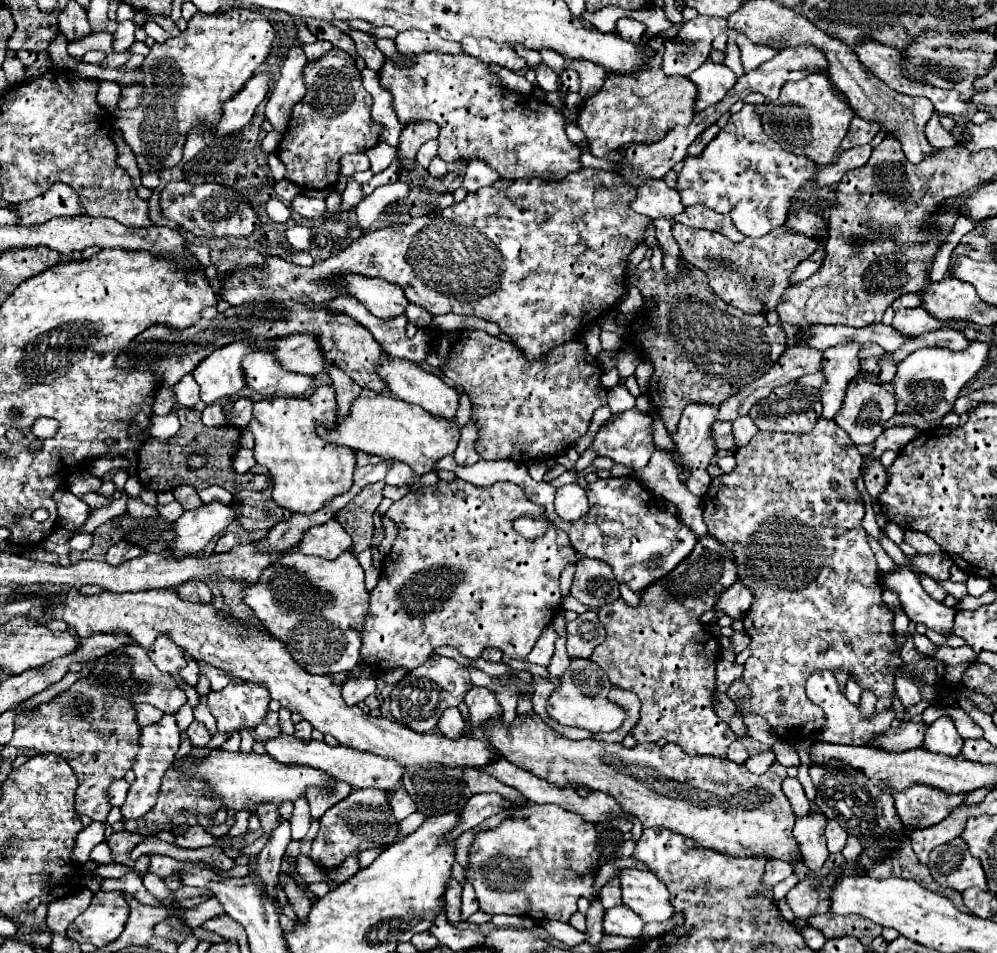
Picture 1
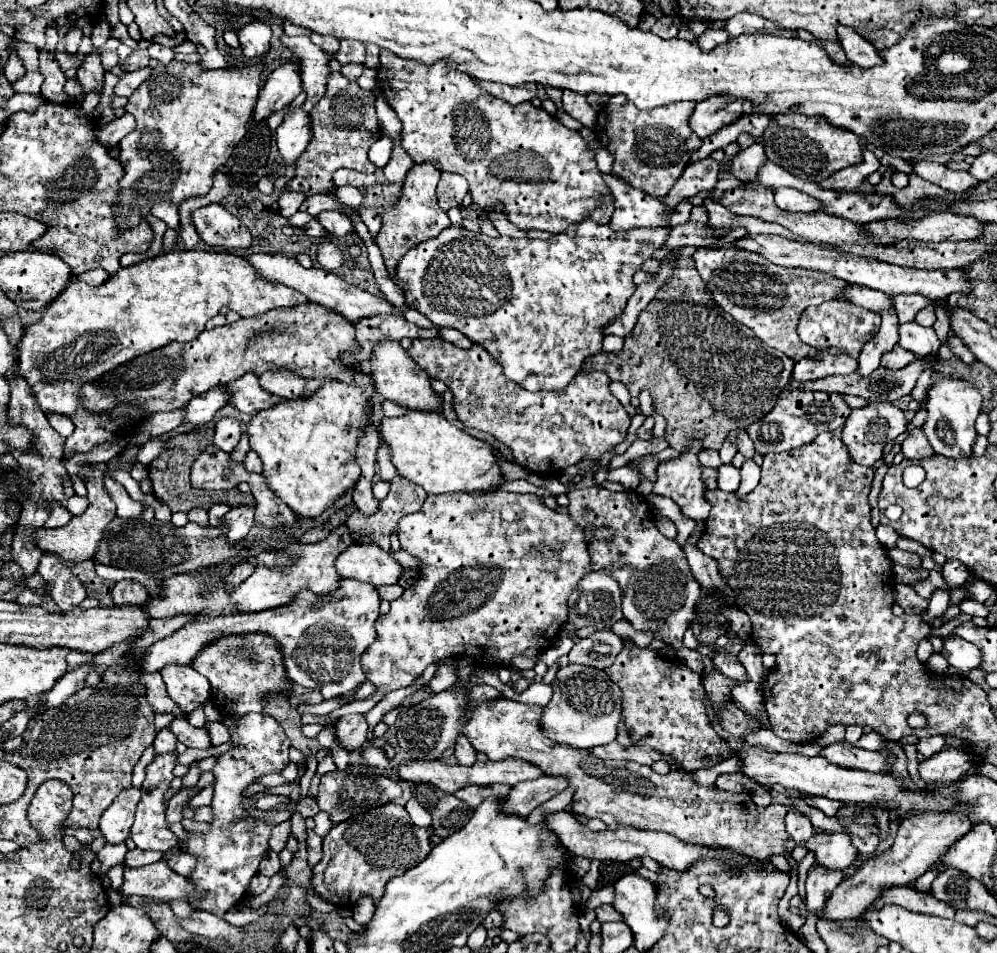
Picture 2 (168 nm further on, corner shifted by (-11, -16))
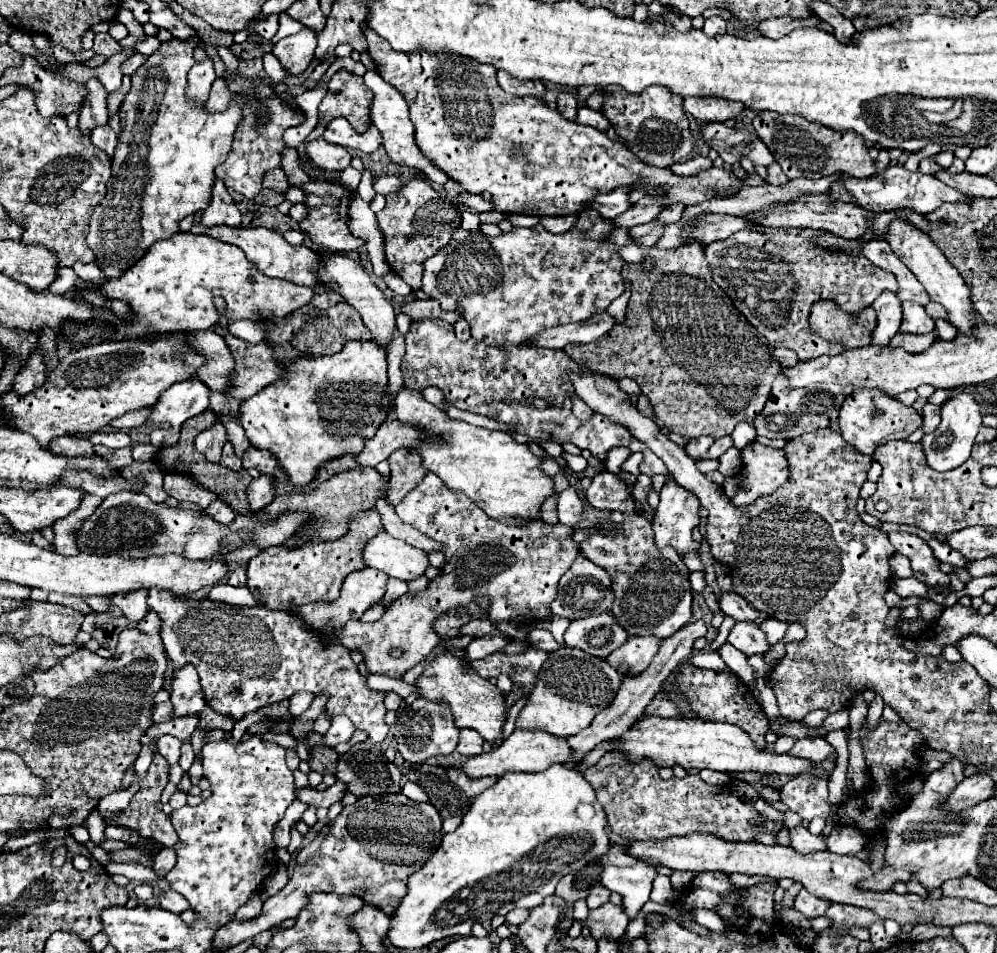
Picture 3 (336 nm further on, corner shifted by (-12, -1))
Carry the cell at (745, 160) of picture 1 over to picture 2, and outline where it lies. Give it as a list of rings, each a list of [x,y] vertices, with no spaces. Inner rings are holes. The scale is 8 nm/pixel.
[[[751,144],[749,148],[743,148],[737,152],[735,158],[729,162],[729,174],[739,178],[743,186],[749,186],[757,180],[759,168],[767,162],[765,148],[761,144]]]

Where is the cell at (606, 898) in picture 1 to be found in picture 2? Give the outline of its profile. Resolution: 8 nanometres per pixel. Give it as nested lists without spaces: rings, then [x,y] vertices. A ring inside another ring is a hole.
[[[603,904],[595,912],[597,912],[599,922],[621,922],[623,920],[623,916],[619,916],[619,912],[615,912],[611,904]]]

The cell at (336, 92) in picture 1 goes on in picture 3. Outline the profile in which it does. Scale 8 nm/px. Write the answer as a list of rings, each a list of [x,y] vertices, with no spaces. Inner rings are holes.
[[[340,69],[330,79],[328,93],[318,107],[320,109],[318,117],[326,123],[330,123],[336,117],[344,117],[348,119],[352,129],[364,133],[372,125],[370,103],[372,91],[364,85],[362,77]]]

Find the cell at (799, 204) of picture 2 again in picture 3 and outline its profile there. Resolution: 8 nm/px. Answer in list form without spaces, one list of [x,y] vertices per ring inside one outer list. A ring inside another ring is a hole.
[[[772,163],[772,165],[768,165],[768,175],[764,177],[764,181],[768,185],[784,185],[784,183],[788,183],[788,177],[784,177],[778,163]]]

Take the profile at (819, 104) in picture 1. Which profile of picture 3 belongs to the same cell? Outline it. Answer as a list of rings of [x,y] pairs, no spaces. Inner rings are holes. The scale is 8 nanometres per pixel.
[[[772,111],[760,113],[752,121],[752,127],[756,135],[768,145],[770,153],[780,163],[788,179],[798,179],[798,177],[820,179],[820,177],[830,177],[834,173],[864,179],[876,173],[874,159],[868,155],[866,141],[864,137],[860,137],[860,133],[842,133],[828,129],[824,125],[810,123],[800,115],[780,115]]]

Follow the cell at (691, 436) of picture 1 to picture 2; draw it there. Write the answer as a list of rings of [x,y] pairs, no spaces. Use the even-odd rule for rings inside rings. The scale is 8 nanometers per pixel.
[[[699,438],[691,440],[691,444],[687,446],[687,450],[683,450],[679,454],[679,458],[673,458],[669,462],[659,464],[657,468],[657,482],[653,488],[653,494],[661,494],[661,496],[669,496],[675,500],[675,504],[681,508],[681,512],[693,520],[707,520],[711,504],[707,504],[705,500],[705,492],[707,486],[703,482],[703,466],[699,464],[699,452],[703,452],[703,444],[699,442]]]

